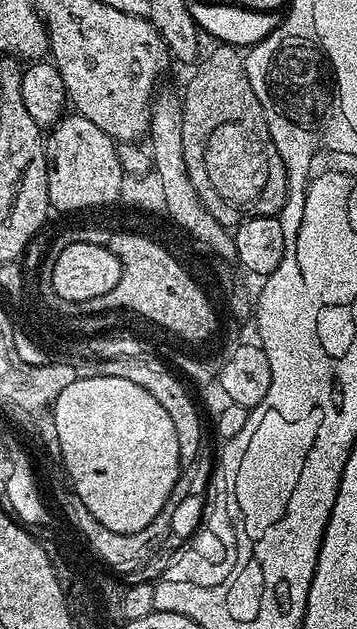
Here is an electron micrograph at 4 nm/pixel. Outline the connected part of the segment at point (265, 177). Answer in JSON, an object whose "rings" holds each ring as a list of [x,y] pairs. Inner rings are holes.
{"rings":[[[220,43],[219,45],[215,46],[215,50],[213,52],[209,52],[205,57],[207,59],[207,64],[199,70],[199,74],[195,76],[195,80],[193,80],[193,84],[191,84],[191,88],[189,88],[189,94],[181,94],[181,98],[183,101],[183,110],[182,110],[182,149],[185,155],[185,166],[186,172],[189,174],[190,181],[193,182],[194,189],[197,190],[198,197],[201,198],[202,204],[205,206],[207,212],[213,216],[213,218],[217,219],[217,222],[226,228],[235,228],[240,223],[248,218],[253,217],[265,217],[265,216],[274,216],[280,215],[283,210],[283,206],[287,201],[288,196],[288,178],[287,178],[287,171],[284,168],[284,163],[281,161],[281,156],[277,151],[277,146],[274,145],[272,136],[269,134],[269,126],[268,123],[265,121],[265,112],[261,107],[261,102],[257,99],[257,94],[253,91],[253,86],[250,85],[249,80],[245,80],[245,76],[243,76],[243,72],[241,72],[241,64],[239,61],[242,59],[242,53],[236,49],[236,47],[229,46],[225,43]]]}

